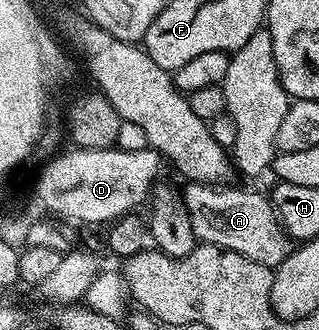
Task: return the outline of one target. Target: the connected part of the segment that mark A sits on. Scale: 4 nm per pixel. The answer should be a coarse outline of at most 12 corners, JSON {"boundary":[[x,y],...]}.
{"boundary":[[191,182],[197,241],[275,270],[294,244],[271,199]]}

